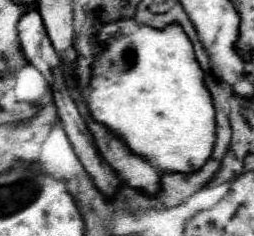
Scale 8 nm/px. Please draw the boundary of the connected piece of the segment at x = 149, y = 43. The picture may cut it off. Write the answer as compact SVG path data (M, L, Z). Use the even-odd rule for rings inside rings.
M117 19L95 25L93 41L103 45L91 63L91 81L83 101L91 117L117 133L131 153L145 157L157 165L159 173L195 173L211 157L215 145L215 109L209 89L205 87L205 71L195 59L193 45L179 23L155 29L135 19Z

